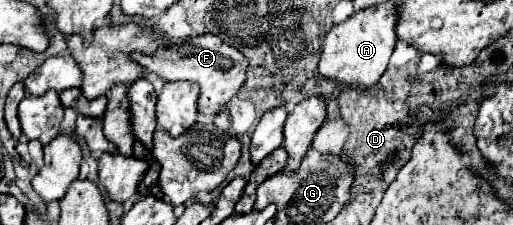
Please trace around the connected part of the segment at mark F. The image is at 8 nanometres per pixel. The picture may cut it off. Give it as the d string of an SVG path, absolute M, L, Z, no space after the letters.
M203 35L195 37L189 43L181 45L181 51L175 49L159 49L157 55L139 55L133 53L133 59L143 65L149 73L155 73L167 81L195 81L201 85L201 101L199 109L203 115L215 117L225 105L239 93L245 83L245 71L249 61L231 45L227 45L221 37Z

